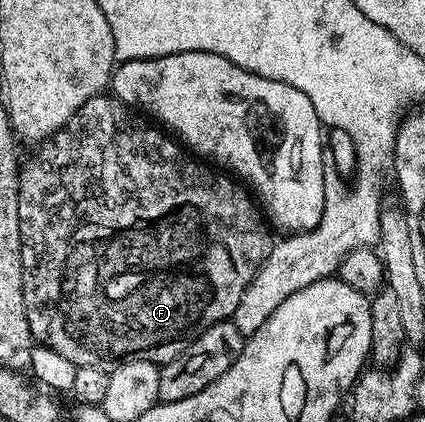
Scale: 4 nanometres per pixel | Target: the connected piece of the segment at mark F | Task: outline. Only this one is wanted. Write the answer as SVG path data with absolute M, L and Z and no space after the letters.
M103 93L92 97L82 106L82 110L41 148L43 151L39 155L34 155L27 163L25 160L21 164L18 173L20 237L24 257L24 305L28 305L28 325L39 344L52 348L56 353L60 353L60 357L68 357L68 361L72 361L75 367L117 365L130 361L161 365L172 361L177 355L184 353L184 349L188 349L188 345L192 345L192 341L199 339L212 325L227 322L233 316L236 305L240 305L240 297L244 297L244 289L248 289L248 285L264 265L272 246L271 228L259 204L241 182L199 161L165 130L151 125L145 118L142 120L137 117L142 118L125 103L115 99L113 94Z

